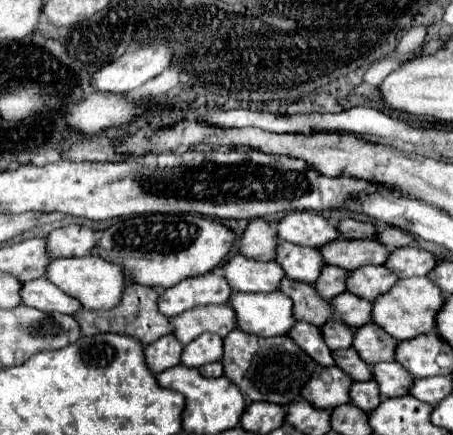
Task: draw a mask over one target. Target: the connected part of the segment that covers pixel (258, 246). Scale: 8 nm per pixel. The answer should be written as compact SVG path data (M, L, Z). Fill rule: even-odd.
M255 219L247 225L243 239L241 239L241 255L257 261L273 261L279 237L271 223L263 219Z

